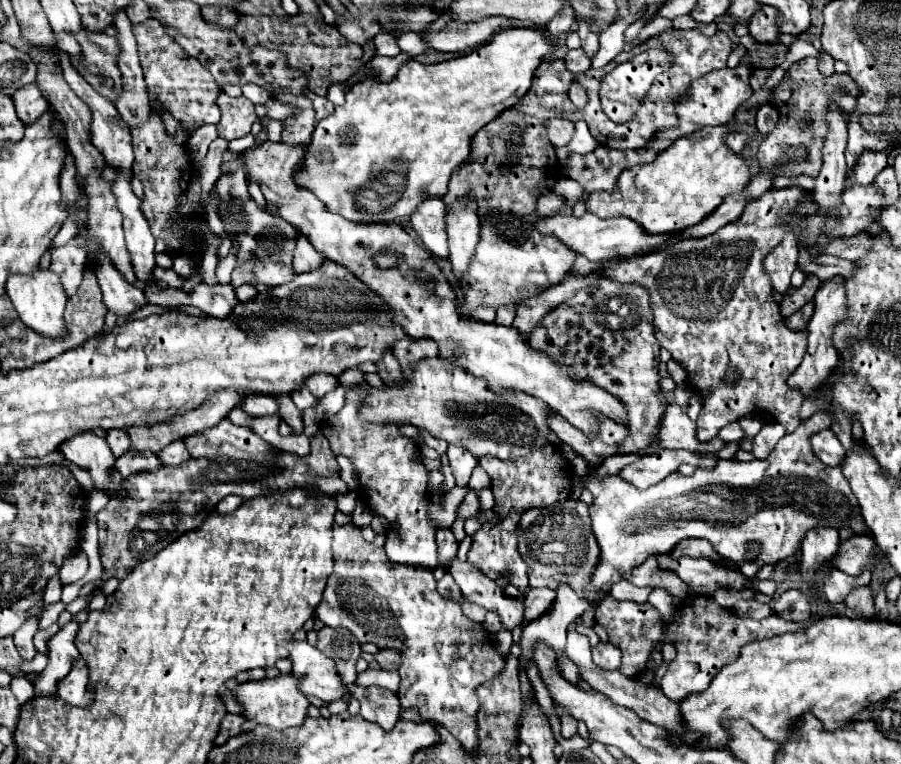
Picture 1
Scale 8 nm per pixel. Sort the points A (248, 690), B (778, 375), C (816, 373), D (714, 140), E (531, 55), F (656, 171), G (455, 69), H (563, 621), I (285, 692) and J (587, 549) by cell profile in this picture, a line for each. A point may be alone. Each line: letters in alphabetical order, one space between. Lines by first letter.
A I
B
C
D F
E G
H
J

